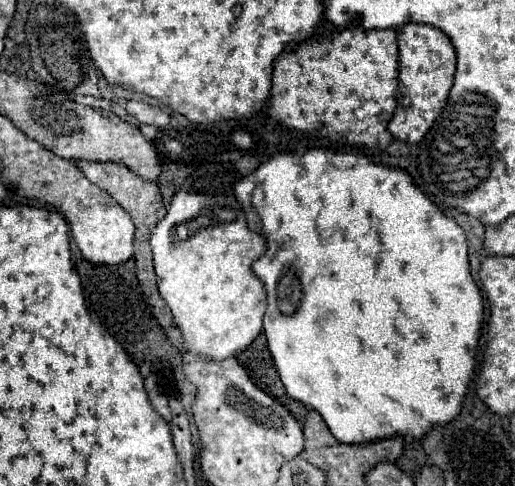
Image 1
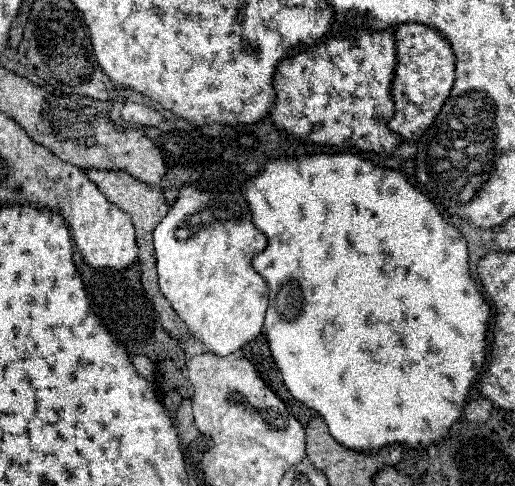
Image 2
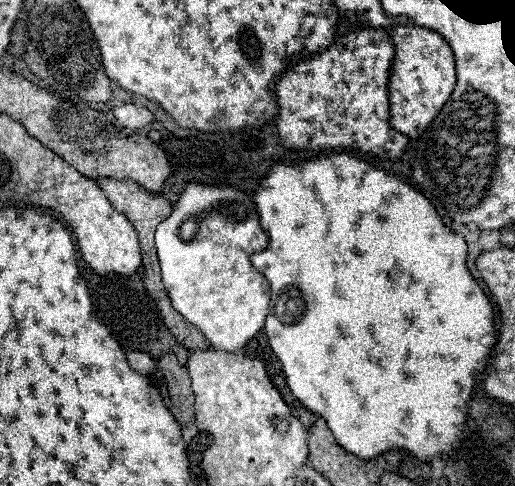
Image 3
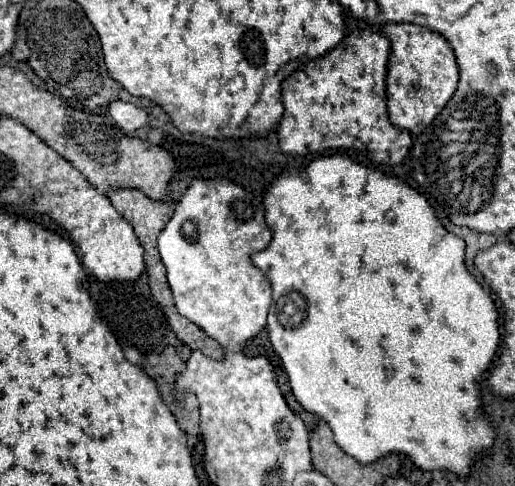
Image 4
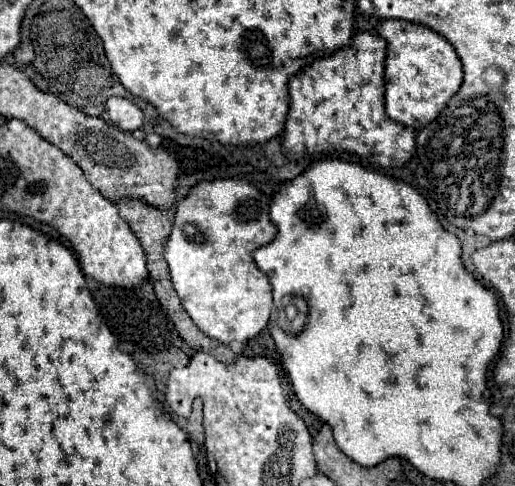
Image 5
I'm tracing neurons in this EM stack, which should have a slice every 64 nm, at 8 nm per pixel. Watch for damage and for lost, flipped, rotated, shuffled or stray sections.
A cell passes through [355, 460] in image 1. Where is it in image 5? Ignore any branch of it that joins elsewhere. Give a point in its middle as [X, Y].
[368, 485]

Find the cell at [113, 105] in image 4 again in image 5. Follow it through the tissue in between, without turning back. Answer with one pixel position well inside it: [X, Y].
[125, 114]

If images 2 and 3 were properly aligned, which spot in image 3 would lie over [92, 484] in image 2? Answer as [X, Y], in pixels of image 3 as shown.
[92, 484]

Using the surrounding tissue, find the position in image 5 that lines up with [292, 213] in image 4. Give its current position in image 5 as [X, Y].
[292, 213]

